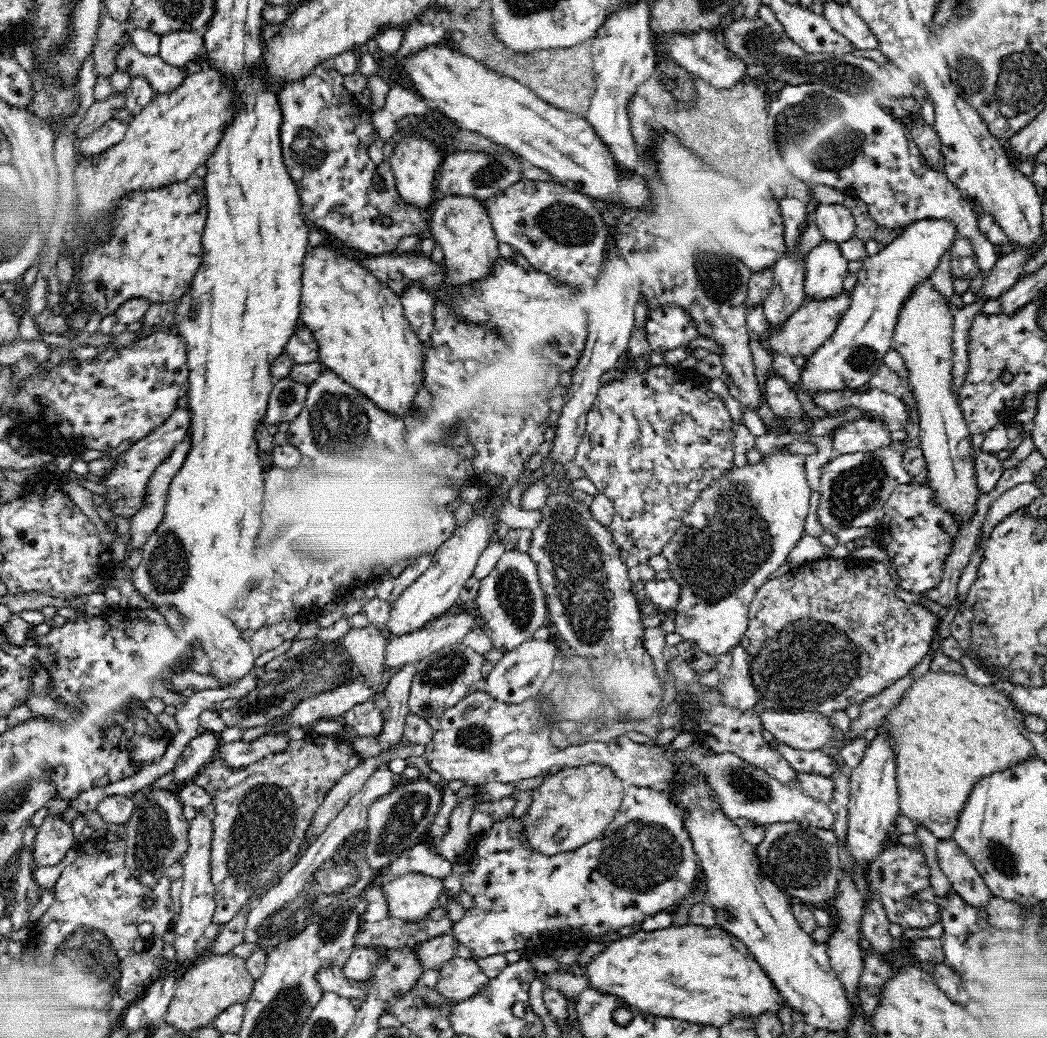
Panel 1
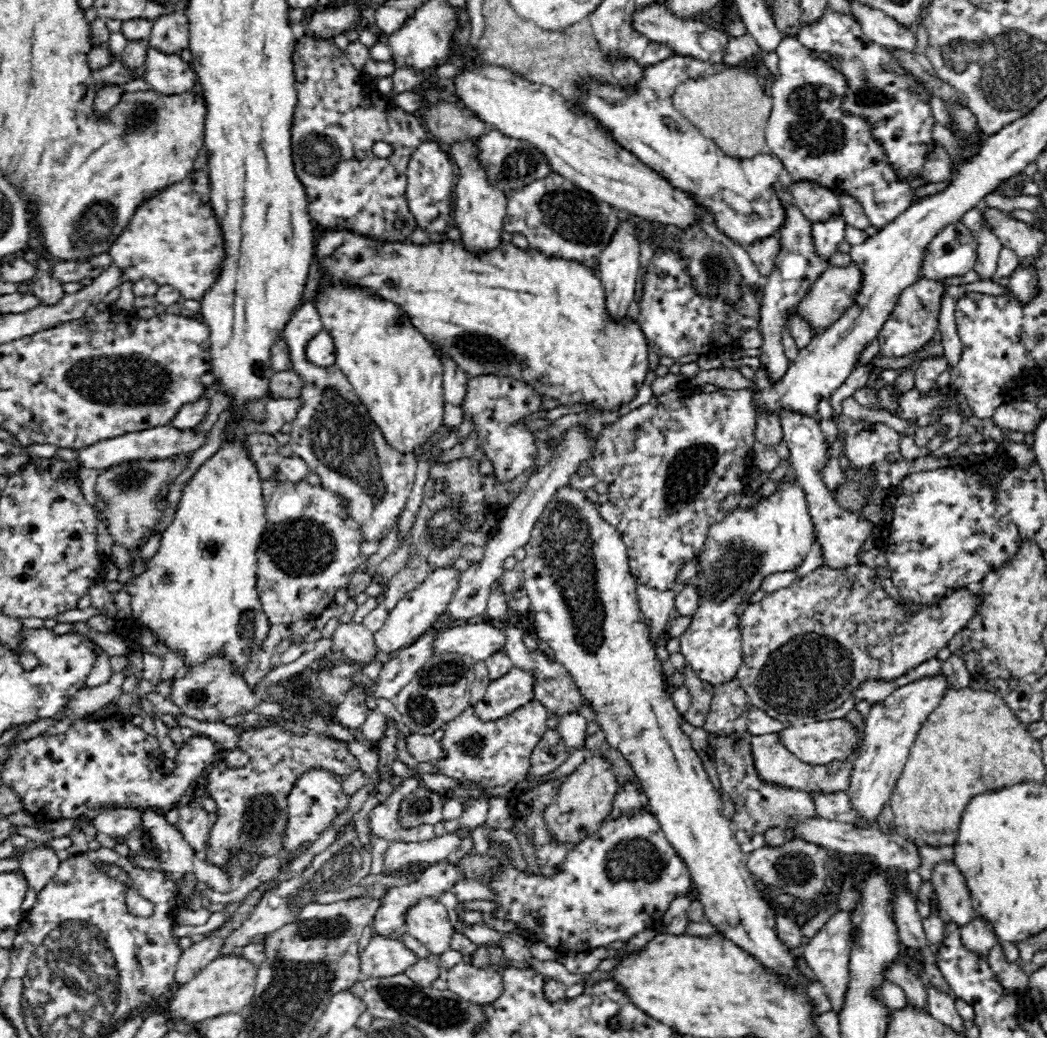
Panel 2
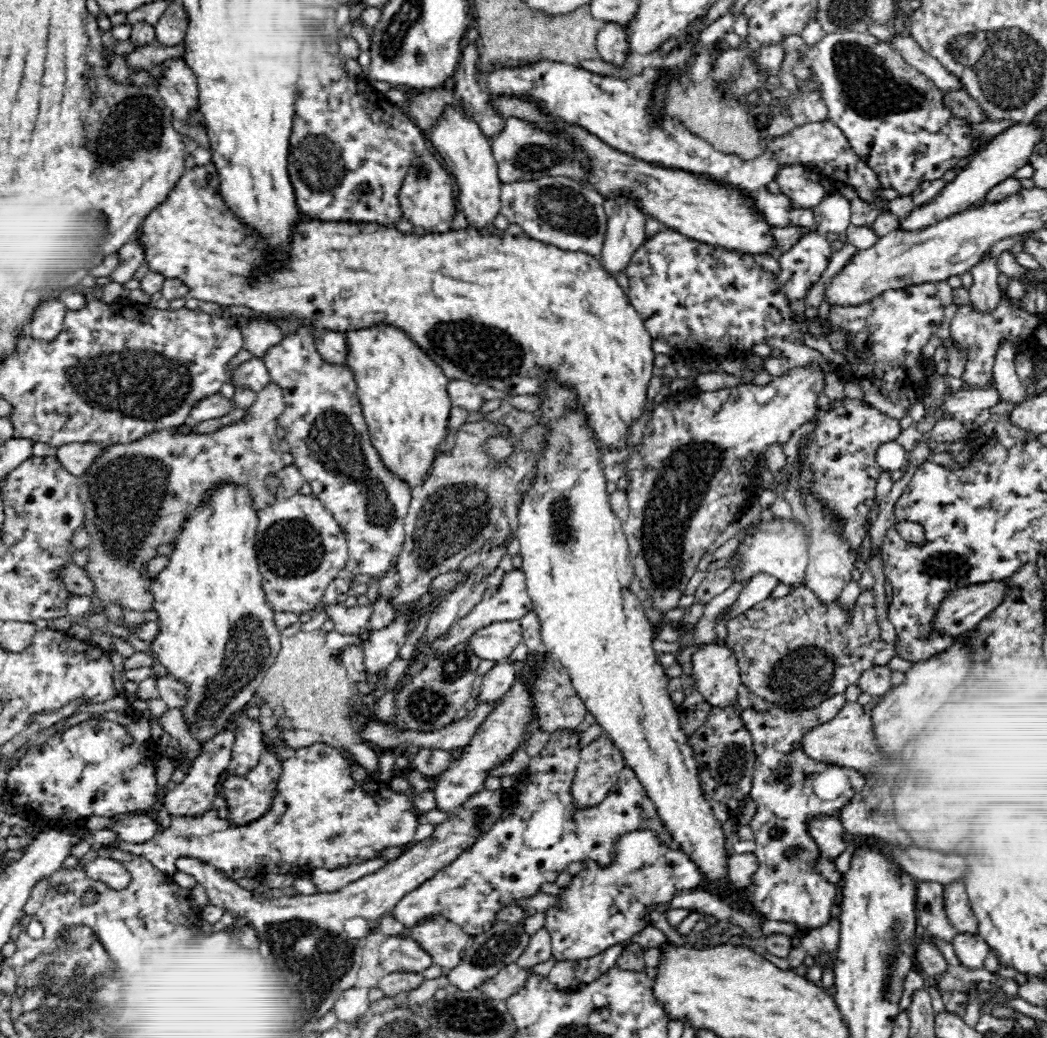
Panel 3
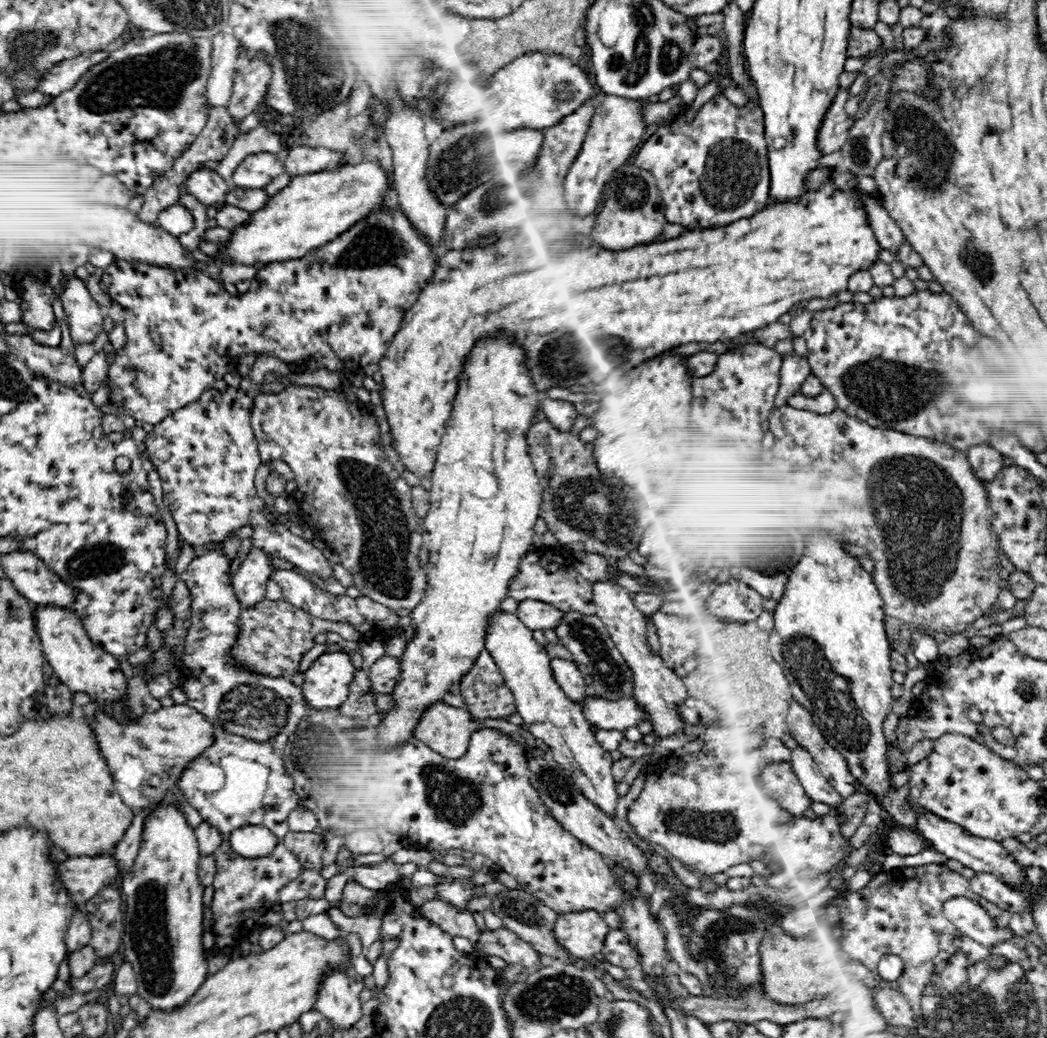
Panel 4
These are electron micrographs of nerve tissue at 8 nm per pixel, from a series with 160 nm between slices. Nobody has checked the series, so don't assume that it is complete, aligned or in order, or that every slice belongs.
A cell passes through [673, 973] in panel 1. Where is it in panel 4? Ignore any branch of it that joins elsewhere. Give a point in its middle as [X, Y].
[246, 998]

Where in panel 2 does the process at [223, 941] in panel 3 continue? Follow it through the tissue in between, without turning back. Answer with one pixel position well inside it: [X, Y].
[347, 862]

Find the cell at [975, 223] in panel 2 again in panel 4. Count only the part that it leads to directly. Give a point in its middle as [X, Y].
[82, 316]

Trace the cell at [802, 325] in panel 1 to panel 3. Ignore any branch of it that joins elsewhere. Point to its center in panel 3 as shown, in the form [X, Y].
[957, 245]

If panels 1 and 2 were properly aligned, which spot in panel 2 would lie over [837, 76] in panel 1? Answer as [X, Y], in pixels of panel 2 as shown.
[840, 60]

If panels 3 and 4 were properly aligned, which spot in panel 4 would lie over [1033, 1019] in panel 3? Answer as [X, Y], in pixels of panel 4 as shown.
[11, 1021]

